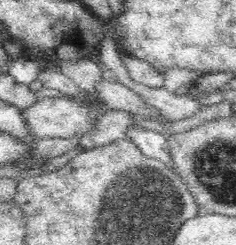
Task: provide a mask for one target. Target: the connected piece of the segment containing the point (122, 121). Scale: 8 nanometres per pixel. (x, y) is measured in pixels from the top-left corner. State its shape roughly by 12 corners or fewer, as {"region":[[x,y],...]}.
{"region":[[108,109],[90,134],[84,150],[127,137],[135,123],[127,111]]}

